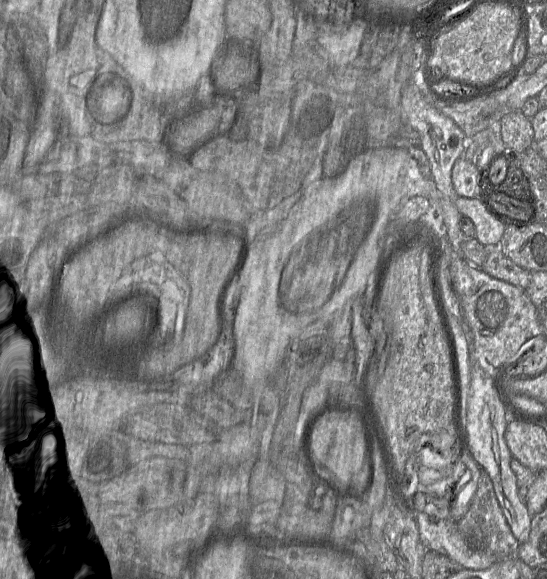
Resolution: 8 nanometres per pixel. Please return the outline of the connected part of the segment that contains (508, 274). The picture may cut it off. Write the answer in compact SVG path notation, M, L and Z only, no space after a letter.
M500 247L488 248L487 258L482 271L498 280L525 290L531 282L531 272L516 265L501 251Z

